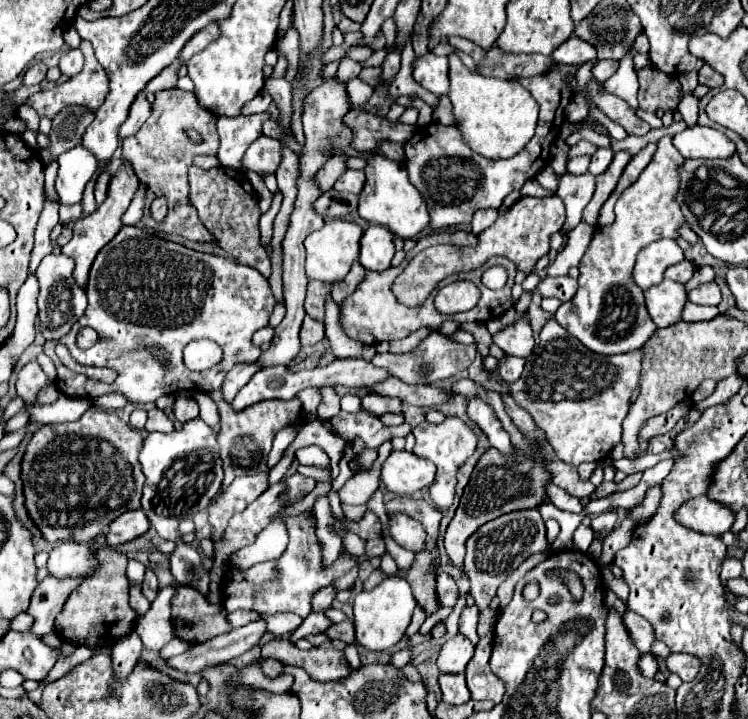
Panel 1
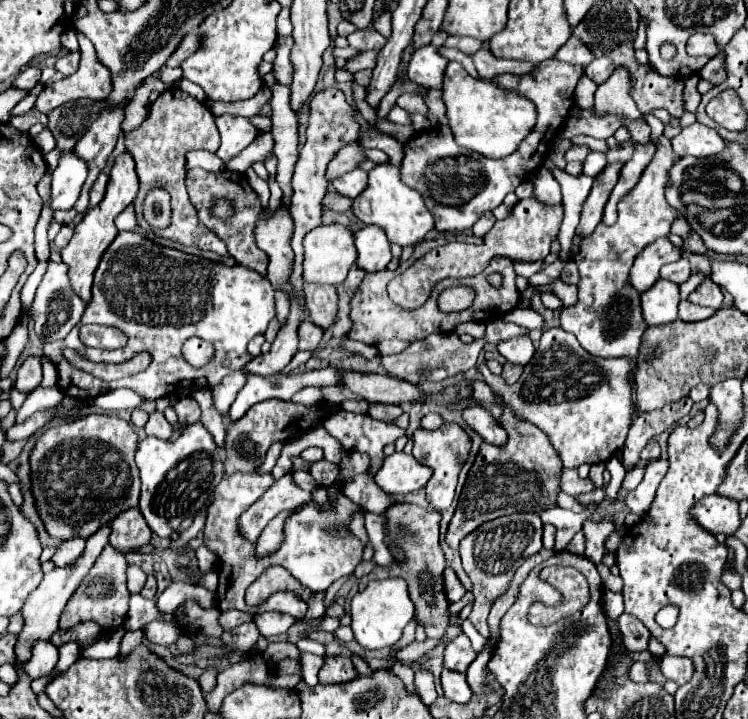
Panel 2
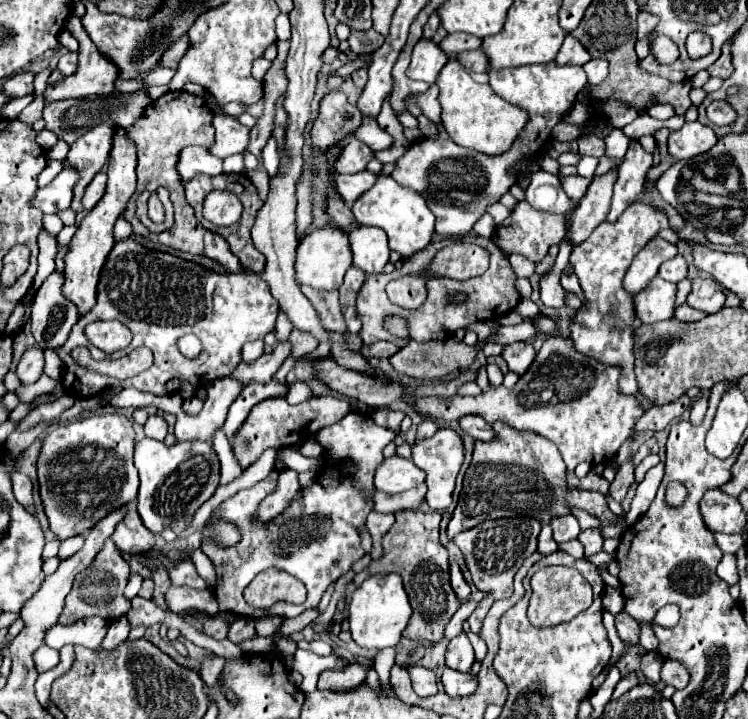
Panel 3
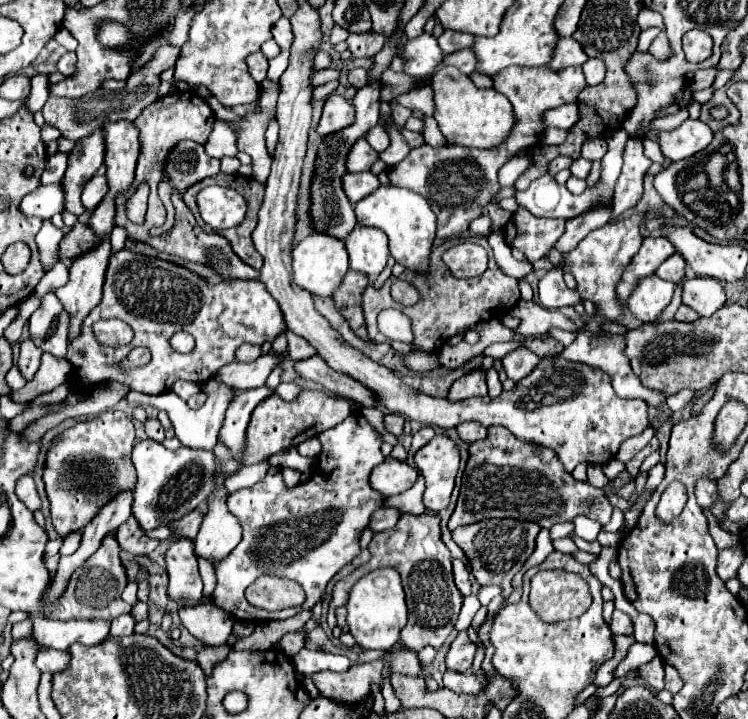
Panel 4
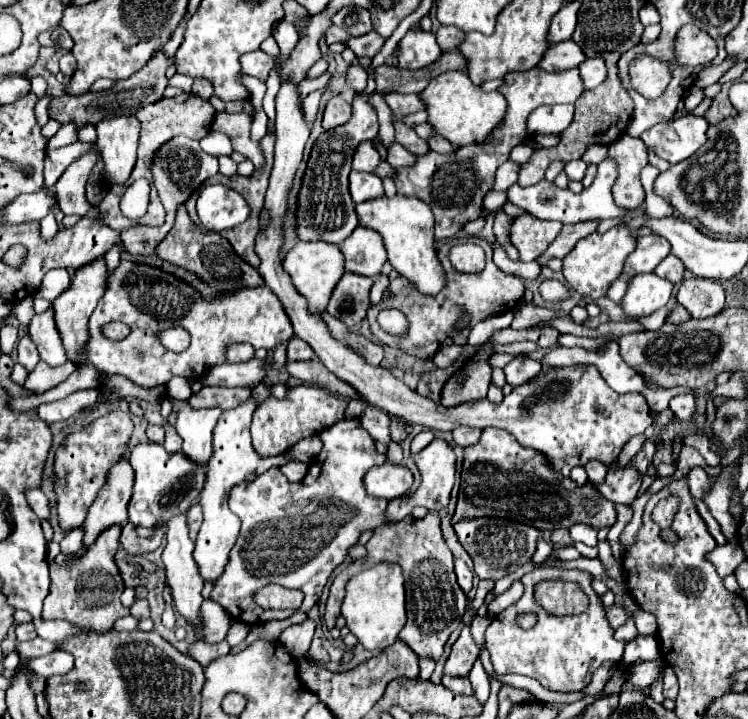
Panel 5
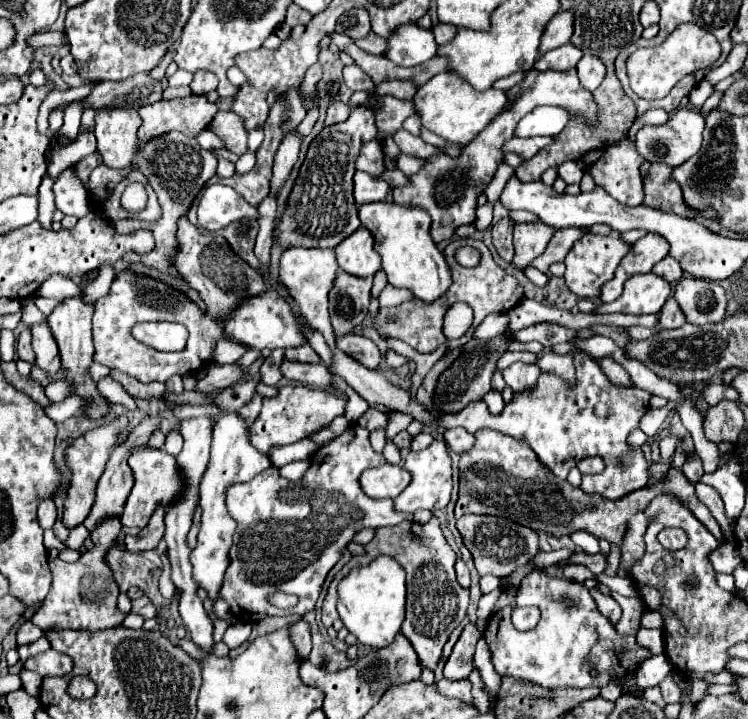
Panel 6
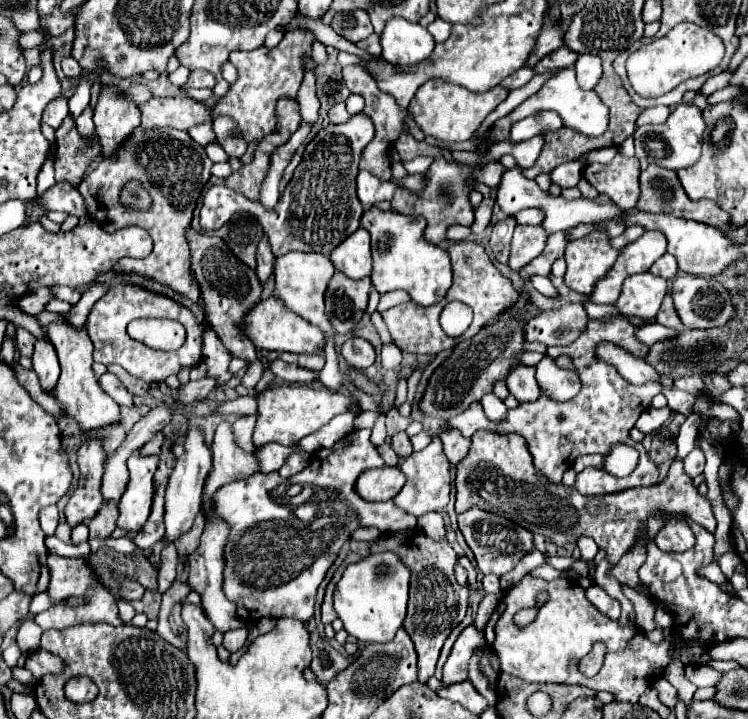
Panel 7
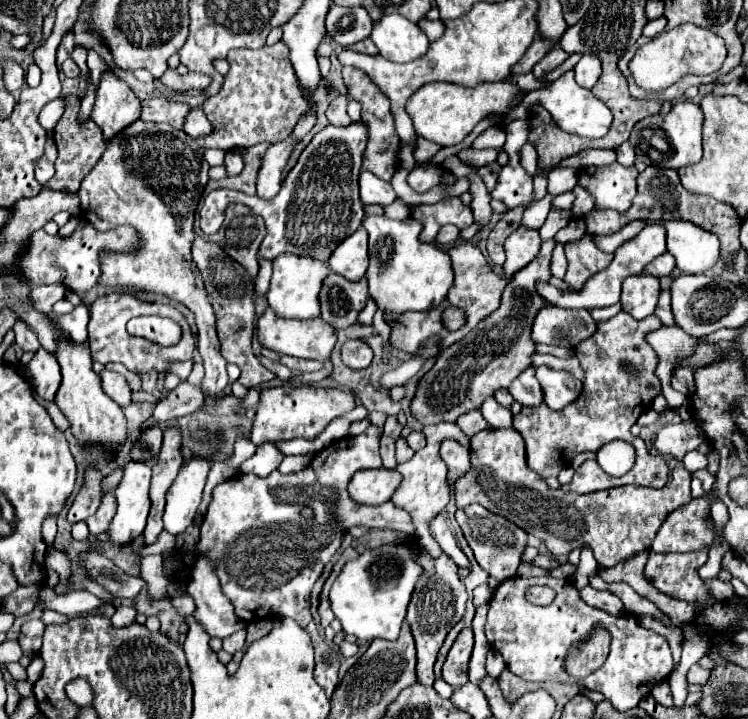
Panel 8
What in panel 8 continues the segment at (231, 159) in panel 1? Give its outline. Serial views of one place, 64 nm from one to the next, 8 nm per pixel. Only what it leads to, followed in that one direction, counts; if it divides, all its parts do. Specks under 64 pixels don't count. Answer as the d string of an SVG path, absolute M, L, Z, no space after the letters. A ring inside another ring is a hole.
M198 108L198 110L192 110L186 118L186 124L184 124L184 132L192 138L200 138L200 136L206 136L212 132L212 124L208 122L208 118L204 116L204 112Z

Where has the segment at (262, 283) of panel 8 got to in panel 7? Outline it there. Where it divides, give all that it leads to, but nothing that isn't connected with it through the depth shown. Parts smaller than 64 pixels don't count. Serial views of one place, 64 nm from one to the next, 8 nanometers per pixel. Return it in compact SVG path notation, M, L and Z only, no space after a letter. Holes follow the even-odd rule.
M262 236L262 240L260 240L260 246L256 250L256 260L258 260L256 274L258 274L260 282L266 282L272 274L272 268L274 268L274 254L268 248L268 238L266 236Z

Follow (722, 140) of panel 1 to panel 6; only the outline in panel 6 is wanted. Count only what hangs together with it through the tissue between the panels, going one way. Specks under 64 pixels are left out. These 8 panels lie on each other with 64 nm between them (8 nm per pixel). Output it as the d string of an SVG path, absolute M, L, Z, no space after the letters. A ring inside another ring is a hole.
M692 108L676 110L670 120L662 126L644 126L636 134L636 146L640 156L648 162L666 162L668 166L680 166L688 158L692 158L702 146L702 132L704 132L704 116Z

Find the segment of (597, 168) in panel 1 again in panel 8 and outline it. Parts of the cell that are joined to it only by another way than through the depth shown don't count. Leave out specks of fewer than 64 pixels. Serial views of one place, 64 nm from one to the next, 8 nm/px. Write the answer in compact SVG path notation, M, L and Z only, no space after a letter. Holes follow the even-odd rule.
M554 168L548 172L548 192L558 196L570 192L578 184L578 168Z

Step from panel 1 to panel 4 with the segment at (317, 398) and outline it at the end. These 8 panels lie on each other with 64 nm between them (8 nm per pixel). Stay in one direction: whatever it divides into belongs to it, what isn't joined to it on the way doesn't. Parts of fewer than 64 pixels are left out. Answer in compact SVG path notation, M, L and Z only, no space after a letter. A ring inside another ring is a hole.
M281 382L277 387L277 394L285 401L291 402L300 394L300 386L294 382Z

